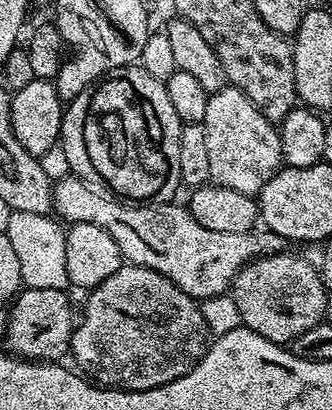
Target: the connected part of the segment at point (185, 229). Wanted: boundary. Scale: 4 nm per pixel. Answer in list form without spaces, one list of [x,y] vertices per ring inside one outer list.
[[[66,173],[66,176],[59,182],[57,180],[53,186],[52,211],[59,220],[70,225],[76,223],[100,225],[100,229],[104,229],[104,233],[108,233],[112,241],[120,245],[120,253],[127,264],[147,267],[162,274],[172,285],[178,286],[188,297],[197,301],[227,294],[242,266],[251,259],[259,259],[262,255],[277,255],[284,247],[284,240],[272,231],[255,229],[244,233],[218,233],[216,229],[204,229],[204,225],[200,225],[200,221],[196,221],[196,217],[192,217],[185,206],[177,207],[177,202],[135,205],[133,202],[123,201],[107,187],[86,183],[73,173]]]

